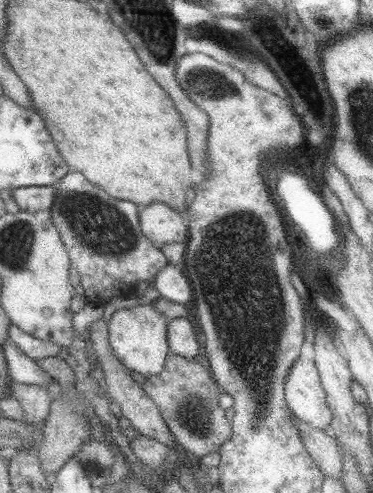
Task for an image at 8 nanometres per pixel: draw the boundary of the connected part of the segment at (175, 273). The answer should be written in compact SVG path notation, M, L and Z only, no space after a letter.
M166 266L155 279L154 287L160 297L172 300L178 304L186 304L192 300L192 284L183 268Z

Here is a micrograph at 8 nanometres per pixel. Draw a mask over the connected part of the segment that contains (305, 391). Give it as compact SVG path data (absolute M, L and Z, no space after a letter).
M299 357L290 367L283 387L288 408L294 416L312 428L332 432L332 413L313 360Z

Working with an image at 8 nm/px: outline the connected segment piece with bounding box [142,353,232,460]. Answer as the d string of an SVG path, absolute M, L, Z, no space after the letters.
M171 353L167 358L165 367L160 374L148 376L143 389L154 401L154 404L160 409L162 419L175 436L178 446L184 448L191 457L198 460L211 452L219 450L220 445L226 442L232 436L232 425L226 418L226 411L219 405L219 396L223 393L222 388L218 386L210 368L204 368L202 364L188 360L177 353Z

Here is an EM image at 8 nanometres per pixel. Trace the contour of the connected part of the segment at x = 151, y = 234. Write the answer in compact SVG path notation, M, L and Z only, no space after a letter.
M154 203L140 209L142 232L159 247L172 242L187 242L189 230L182 218L183 212L163 203Z

